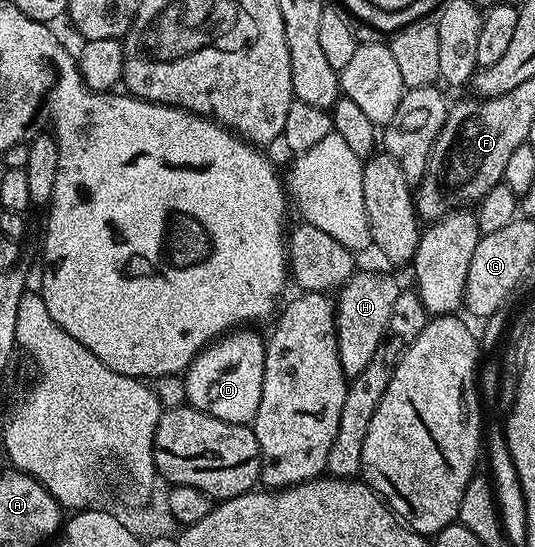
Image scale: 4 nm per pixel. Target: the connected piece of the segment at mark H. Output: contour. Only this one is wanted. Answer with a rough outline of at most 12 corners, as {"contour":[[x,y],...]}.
{"contour":[[355,272],[337,290],[340,367],[354,378],[382,345],[404,291]]}

